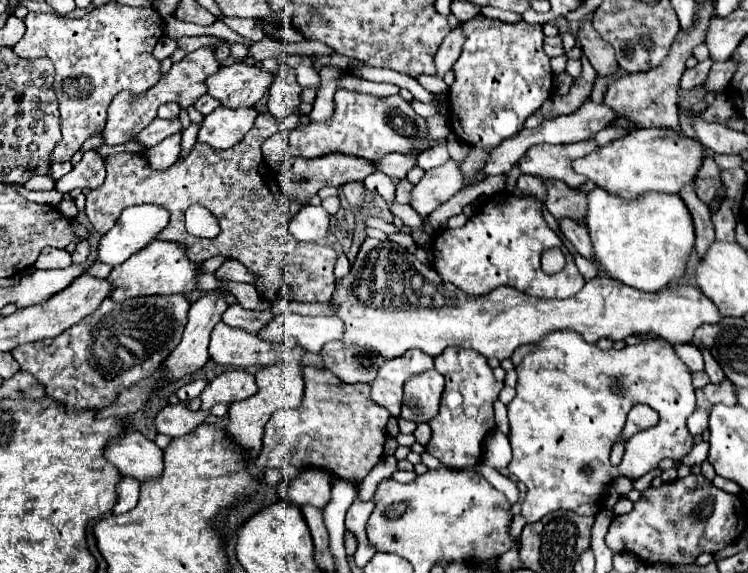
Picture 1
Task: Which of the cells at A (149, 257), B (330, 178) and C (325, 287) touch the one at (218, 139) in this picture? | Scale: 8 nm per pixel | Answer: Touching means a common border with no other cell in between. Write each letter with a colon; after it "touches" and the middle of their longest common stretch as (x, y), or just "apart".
A: apart
B: apart
C: touches (233, 145)

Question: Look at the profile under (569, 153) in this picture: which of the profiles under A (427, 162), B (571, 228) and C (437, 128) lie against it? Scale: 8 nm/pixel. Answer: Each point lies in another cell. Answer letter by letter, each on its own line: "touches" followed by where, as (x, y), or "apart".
A: apart
B: apart
C: apart

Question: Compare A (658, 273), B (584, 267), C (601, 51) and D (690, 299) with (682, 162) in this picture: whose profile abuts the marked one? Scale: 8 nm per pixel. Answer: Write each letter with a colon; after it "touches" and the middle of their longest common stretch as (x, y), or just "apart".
A: touches (634, 199)
B: apart
C: apart
D: apart

